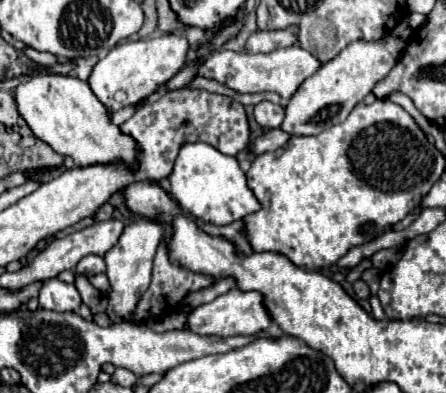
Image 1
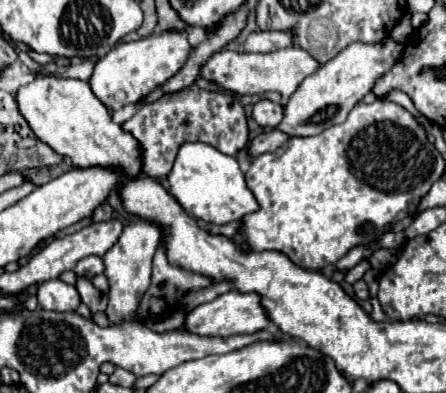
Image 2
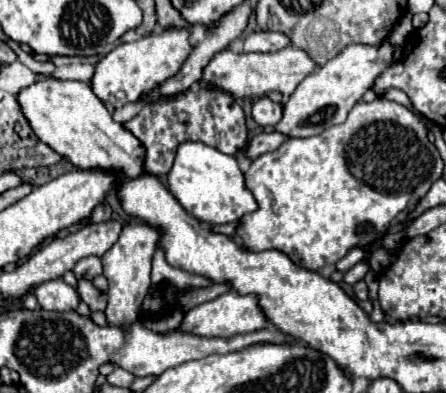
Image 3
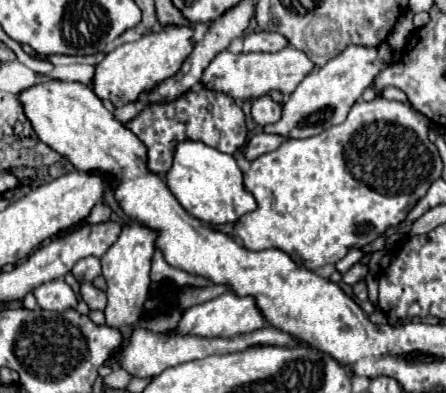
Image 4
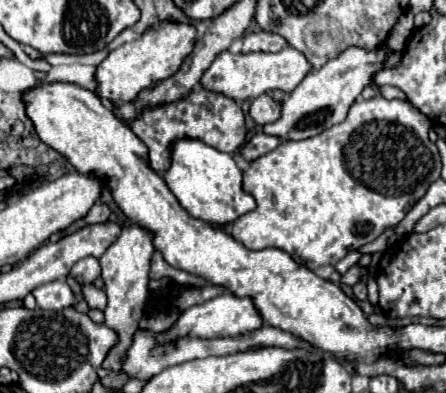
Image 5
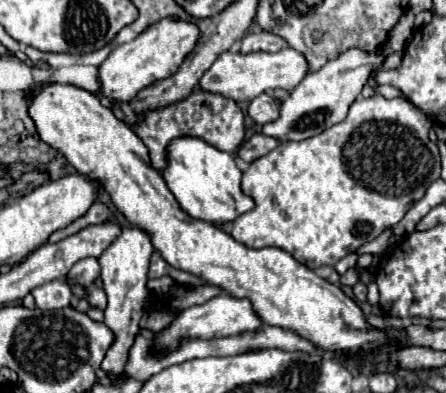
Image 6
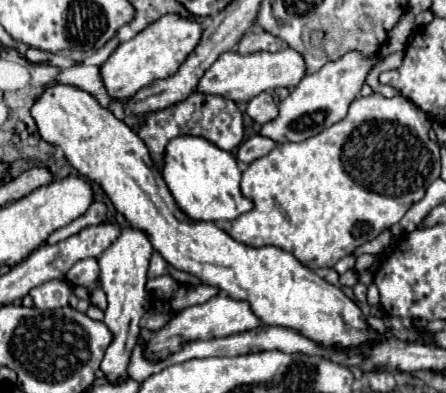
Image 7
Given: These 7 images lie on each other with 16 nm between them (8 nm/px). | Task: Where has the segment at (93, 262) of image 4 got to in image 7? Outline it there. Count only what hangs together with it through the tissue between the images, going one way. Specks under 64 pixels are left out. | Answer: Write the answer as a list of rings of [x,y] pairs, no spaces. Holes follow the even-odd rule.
[[[84,258],[80,262],[76,262],[68,272],[66,272],[66,284],[70,288],[74,286],[94,286],[98,280],[100,268],[96,258]]]

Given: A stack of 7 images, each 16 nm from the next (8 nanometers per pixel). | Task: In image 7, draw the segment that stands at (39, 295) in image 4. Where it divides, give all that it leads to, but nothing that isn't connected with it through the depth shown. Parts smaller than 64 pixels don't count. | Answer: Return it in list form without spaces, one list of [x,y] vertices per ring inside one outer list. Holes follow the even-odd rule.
[[[48,280],[28,292],[32,296],[32,302],[40,310],[52,310],[62,308],[70,304],[72,292],[64,280]]]

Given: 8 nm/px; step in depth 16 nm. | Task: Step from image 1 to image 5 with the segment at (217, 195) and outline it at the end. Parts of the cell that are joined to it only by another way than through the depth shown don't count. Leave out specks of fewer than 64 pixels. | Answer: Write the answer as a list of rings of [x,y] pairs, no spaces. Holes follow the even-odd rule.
[[[180,138],[170,146],[170,168],[164,172],[164,180],[180,206],[198,220],[210,224],[230,224],[242,214],[256,208],[252,196],[242,190],[242,172],[232,154],[220,152],[202,140]]]

